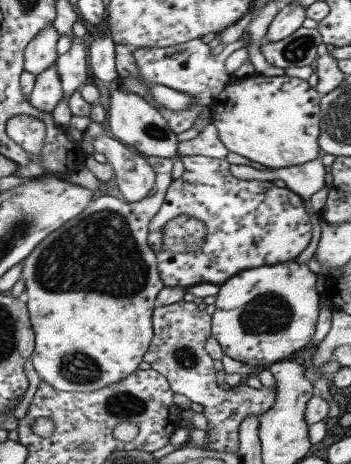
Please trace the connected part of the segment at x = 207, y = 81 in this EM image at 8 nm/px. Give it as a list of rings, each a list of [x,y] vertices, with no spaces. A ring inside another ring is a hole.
[[[245,36],[239,37],[236,41],[226,45],[223,51],[215,56],[215,58],[209,58],[207,54],[207,46],[201,44],[200,39],[193,39],[189,42],[185,42],[181,45],[166,48],[150,48],[145,47],[137,49],[134,52],[138,67],[140,68],[140,76],[138,78],[131,78],[130,76],[119,76],[120,81],[124,84],[124,87],[129,92],[139,93],[142,97],[145,97],[151,104],[155,105],[169,121],[173,132],[181,134],[185,130],[189,130],[192,127],[193,120],[201,112],[201,108],[205,105],[209,105],[212,99],[221,92],[225,82],[227,82],[227,74],[225,74],[225,66],[223,66],[223,60],[227,58],[235,50],[239,50],[242,47],[246,47],[248,40]],[[151,83],[162,84],[169,88],[177,89],[181,92],[189,93],[192,96],[192,104],[190,104],[190,110],[169,110],[166,106],[161,106],[150,93],[149,85]]]

